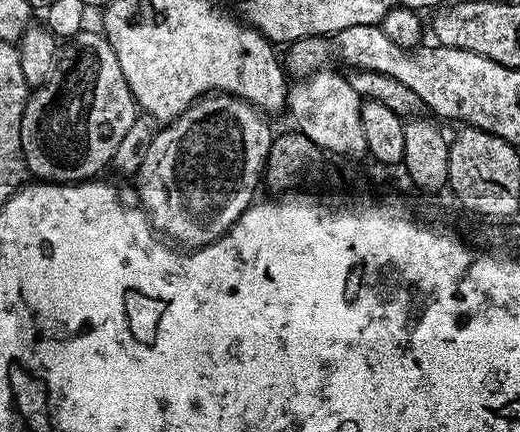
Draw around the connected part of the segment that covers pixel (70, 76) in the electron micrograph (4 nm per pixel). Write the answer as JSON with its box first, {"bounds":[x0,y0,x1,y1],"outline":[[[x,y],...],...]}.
{"bounds":[20,32,140,183],"outline":[[[101,32],[77,33],[69,38],[67,45],[70,46],[67,49],[65,46],[59,52],[50,78],[27,96],[20,119],[22,157],[26,161],[27,170],[33,176],[35,173],[38,181],[73,183],[97,178],[101,174],[98,172],[113,162],[116,147],[123,142],[124,135],[131,130],[133,121],[140,114],[138,103],[124,79],[124,71],[120,71],[116,51],[112,51]]]}

